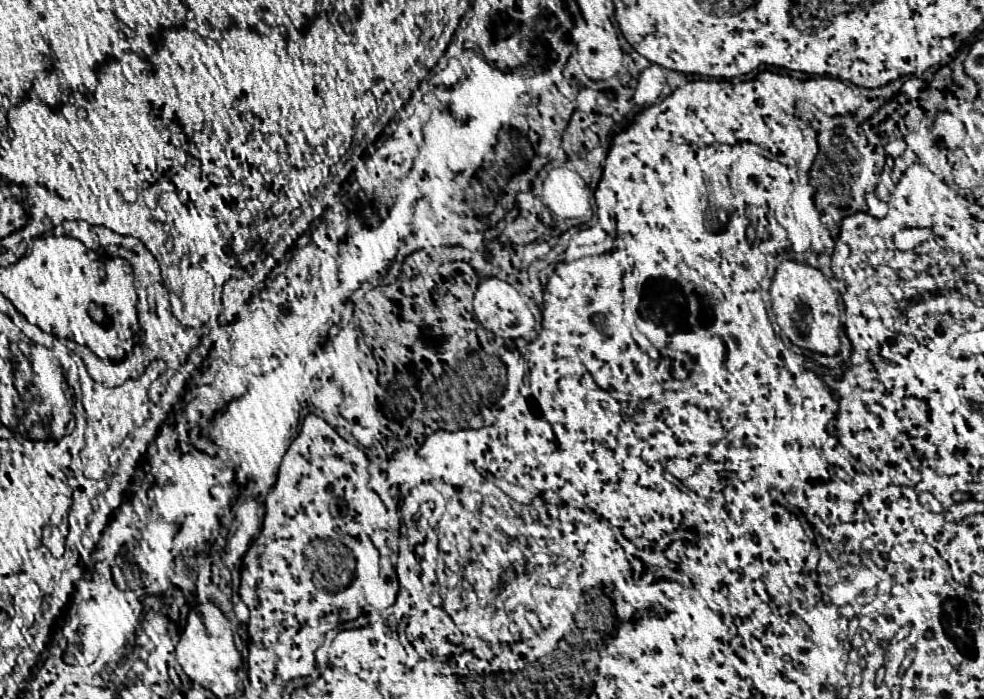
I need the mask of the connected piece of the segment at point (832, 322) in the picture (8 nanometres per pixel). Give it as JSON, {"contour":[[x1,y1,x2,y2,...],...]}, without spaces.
{"contour":[[792,260,784,262,770,286,770,306,774,322,780,326,782,334,790,338,798,348,818,352,818,354,836,354,840,350,840,312,838,300,830,282,822,276,822,272,812,270,804,264,796,264]]}

